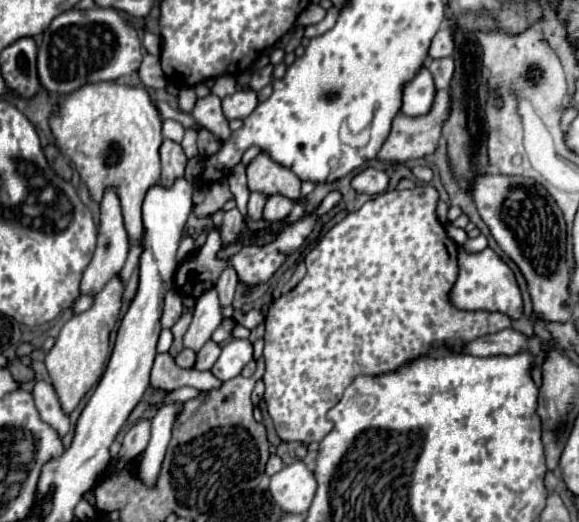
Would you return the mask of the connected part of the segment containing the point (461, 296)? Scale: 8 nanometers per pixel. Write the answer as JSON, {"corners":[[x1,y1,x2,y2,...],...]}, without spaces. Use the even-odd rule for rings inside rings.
{"corners":[[486,248,478,254,470,254,460,250,458,254,460,274,452,288,452,304,460,310,488,310,488,312,502,312,508,314,512,320,522,316,522,294,516,284,512,270,502,262,502,258,492,250]]}

